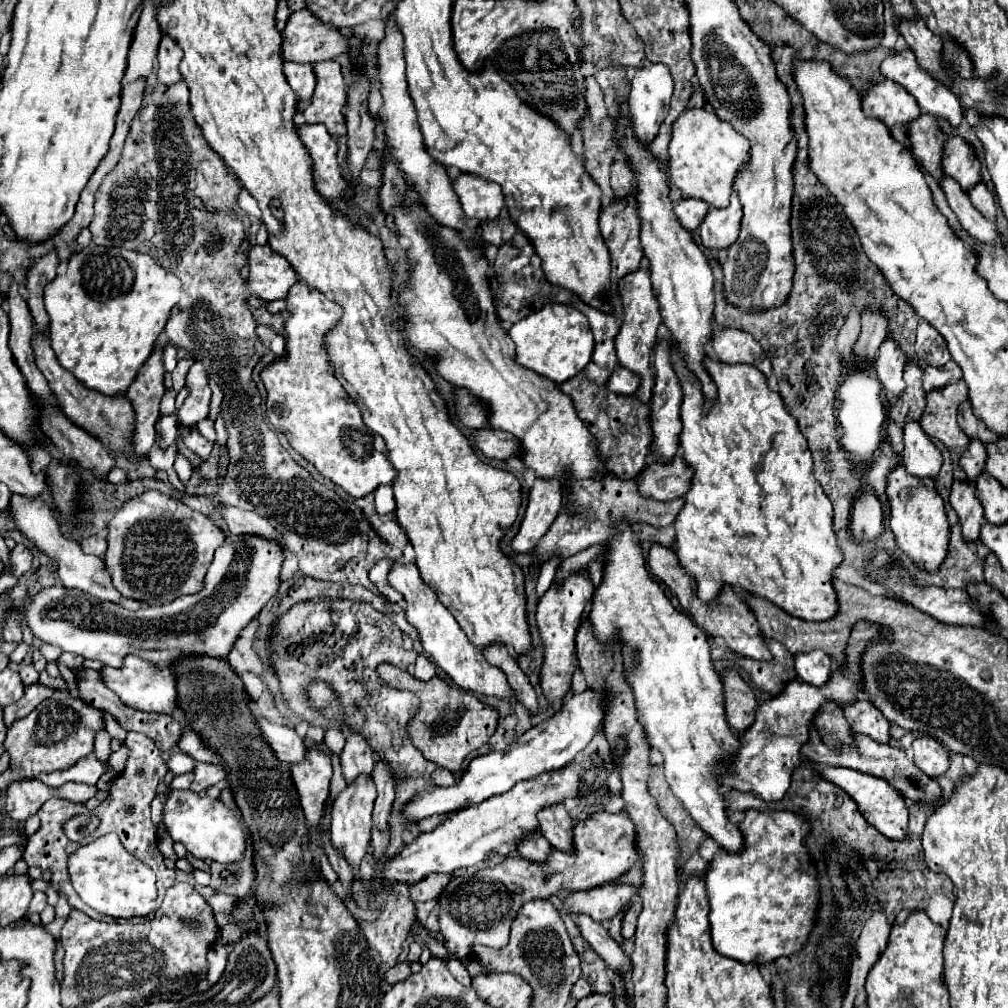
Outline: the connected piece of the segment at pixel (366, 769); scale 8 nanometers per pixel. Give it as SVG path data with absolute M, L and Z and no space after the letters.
M353 731L347 737L347 743L345 743L339 757L341 757L341 767L343 767L343 779L345 781L353 781L361 773L369 775L375 767L373 747L369 745L369 739L359 731Z

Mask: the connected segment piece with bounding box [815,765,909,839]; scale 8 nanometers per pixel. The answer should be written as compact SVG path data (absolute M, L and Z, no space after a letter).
M815 765L815 769L819 769L819 773L821 773L821 777L825 781L841 787L855 801L859 813L867 819L867 823L873 825L879 833L883 833L889 839L903 839L907 835L907 821L909 821L907 805L903 801L903 795L897 793L893 787L889 787L889 783L885 783L879 777L859 773L855 769L845 769L845 767L821 767L821 765Z

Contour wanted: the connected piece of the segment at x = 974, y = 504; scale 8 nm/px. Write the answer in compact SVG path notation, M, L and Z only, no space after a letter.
M955 481L949 501L959 517L959 523L963 529L963 541L975 543L979 539L979 529L981 529L981 523L985 521L985 517L983 517L983 507L981 507L973 487L965 481L963 483Z

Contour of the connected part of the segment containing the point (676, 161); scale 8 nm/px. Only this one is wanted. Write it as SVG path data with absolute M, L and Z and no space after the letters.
M687 109L677 123L673 123L669 157L669 181L683 193L683 197L693 197L681 199L675 207L675 215L685 231L695 231L709 213L709 205L719 209L729 205L735 175L749 163L749 141L715 113L705 109Z

